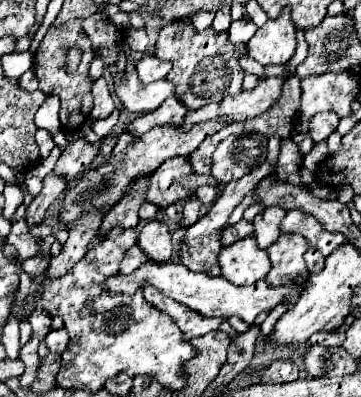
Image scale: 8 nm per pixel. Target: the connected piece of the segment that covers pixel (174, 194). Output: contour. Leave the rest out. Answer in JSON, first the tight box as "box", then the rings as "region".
{"box":[147,156,217,208],"region":[[[175,156],[173,160],[161,164],[161,168],[157,168],[157,172],[153,172],[153,176],[149,178],[147,202],[159,208],[167,208],[177,200],[187,200],[203,184],[217,186],[213,176],[201,178],[193,172],[187,158]]]}

